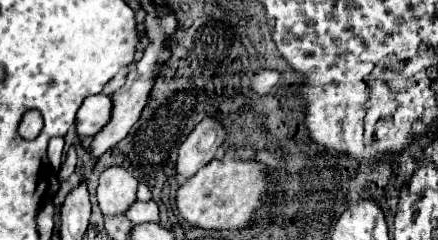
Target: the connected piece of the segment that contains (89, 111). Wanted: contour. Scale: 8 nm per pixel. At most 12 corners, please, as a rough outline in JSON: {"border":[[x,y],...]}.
{"border":[[88,96],[76,112],[76,132],[94,136],[110,120],[112,102]]}

